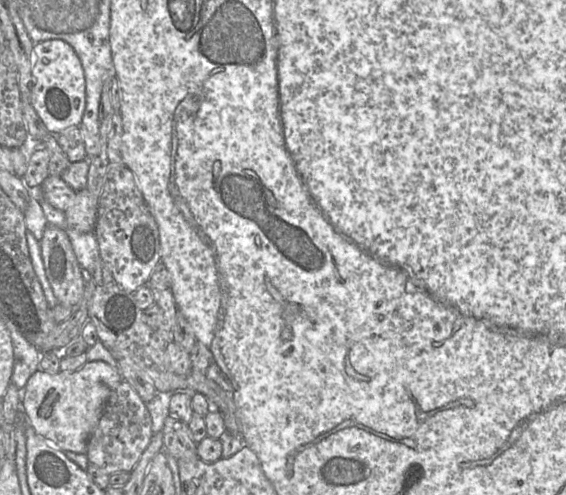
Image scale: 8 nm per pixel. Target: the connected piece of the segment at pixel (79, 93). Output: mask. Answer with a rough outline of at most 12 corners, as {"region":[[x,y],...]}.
{"region":[[64,40],[35,43],[30,103],[51,133],[78,127],[82,63]]}

